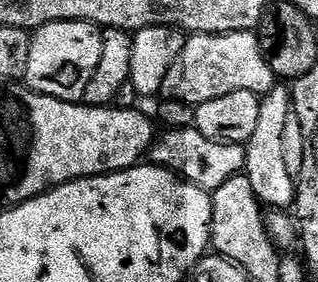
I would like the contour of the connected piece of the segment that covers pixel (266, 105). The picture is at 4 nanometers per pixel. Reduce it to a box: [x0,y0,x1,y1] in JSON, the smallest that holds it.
[245,86,297,210]

